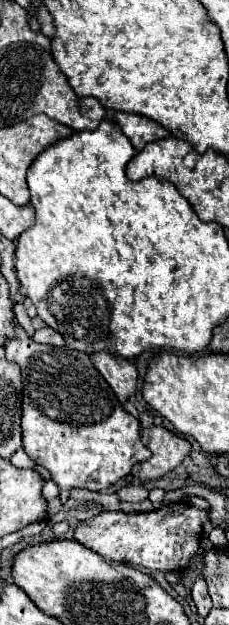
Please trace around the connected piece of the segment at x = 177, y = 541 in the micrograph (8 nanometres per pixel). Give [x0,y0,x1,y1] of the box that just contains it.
[75,501,209,573]

